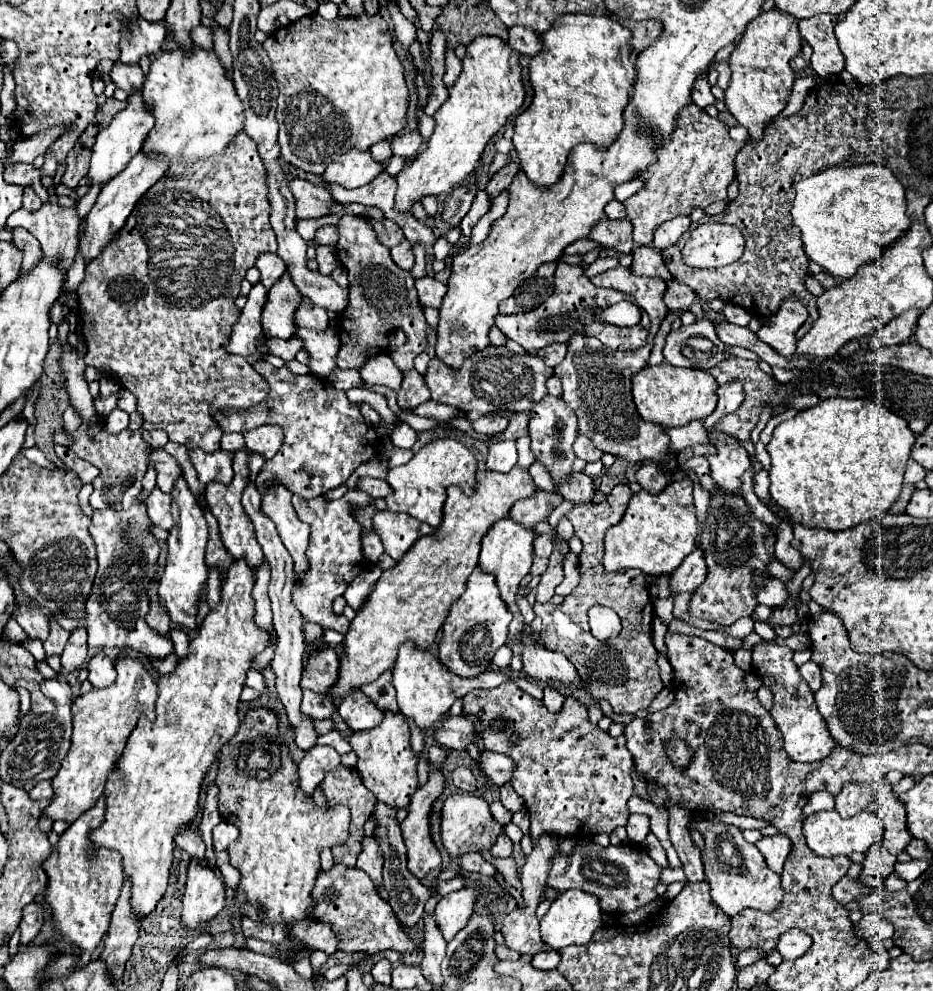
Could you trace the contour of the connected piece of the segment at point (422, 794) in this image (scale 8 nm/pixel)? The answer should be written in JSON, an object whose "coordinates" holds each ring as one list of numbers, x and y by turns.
{"coordinates":[[433,771,429,781,419,787,411,799,409,815,401,823,405,847,407,847,407,867,415,879,427,877,433,869,441,867,441,855,429,837,429,811,437,795,443,791,443,775]]}

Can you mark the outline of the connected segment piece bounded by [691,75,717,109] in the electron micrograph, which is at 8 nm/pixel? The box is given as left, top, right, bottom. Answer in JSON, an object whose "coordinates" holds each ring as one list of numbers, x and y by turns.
{"coordinates":[[703,75,703,77,699,77,699,81,695,83,695,87,693,87,693,91,691,91,691,97,693,97,693,103,697,105,697,107,701,107,701,109,705,109,705,107,709,107,709,105,715,105,715,97,713,97,713,93,711,93,711,87,709,87,709,83,707,83,707,75]]}

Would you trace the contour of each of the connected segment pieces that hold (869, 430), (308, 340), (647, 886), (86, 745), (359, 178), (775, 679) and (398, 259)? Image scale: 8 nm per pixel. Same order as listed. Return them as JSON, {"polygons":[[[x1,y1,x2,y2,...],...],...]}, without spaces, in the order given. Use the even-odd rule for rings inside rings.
{"polygons":[[[827,399,819,405,797,413,793,419,775,427,767,445,771,455,771,497,783,507,793,523,805,527,821,527,829,531,843,531,863,521,875,519,889,511,897,501,903,485,905,465,909,461,915,433,911,433,903,417,867,399]],[[299,329,299,335,303,337,303,347,311,353,311,363,309,363,309,373,315,377,327,377,331,369,335,367,335,357,341,347,339,335,335,329,327,329,323,333,315,333,309,329]],[[589,841,585,845,575,847,571,855,555,855,547,885,559,891,583,889,587,893,593,893,601,899,601,909,605,913,621,915,647,907,651,901,657,899,655,887,661,881,661,871,663,867,659,867,643,849,635,845,609,845,603,849,601,845]],[[121,655,121,659,115,663,115,669,117,679,111,687,91,689,87,695,81,695,73,701,71,749,63,759,59,773,51,779,53,799,41,817,71,825,83,811,91,809,103,795,107,777,115,771,117,759,123,753,123,745,127,743,139,717,155,719,157,685,153,683,145,665,139,659]],[[351,151,331,163,323,173,323,179,339,183,345,189,355,189,371,183,381,171,383,165,379,165,369,151]],[[759,643,753,647,753,659,751,659,751,671,763,681,763,685,773,693,773,709,771,717,777,723,779,731,783,733,783,749,787,751,791,761,819,761,825,759,833,747,835,741,831,733,827,731,827,725,823,717,817,711,813,691,809,689,807,681,799,675,797,665,791,661,793,651,785,645,773,645,773,643]],[[401,243,401,245,393,247,393,249,391,249,391,257,393,257,393,261,395,261,401,269,405,269,405,271,409,271,409,269,415,265,413,247,411,247,409,243]]]}

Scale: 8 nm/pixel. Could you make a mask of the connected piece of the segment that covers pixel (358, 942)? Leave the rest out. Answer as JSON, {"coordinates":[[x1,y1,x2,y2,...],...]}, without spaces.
{"coordinates":[[333,865,331,871,321,871,315,883,313,897,317,901,315,909,311,909,311,919,319,919,333,925,333,931,339,939,339,951,353,953,365,951,367,955,393,949,401,953,401,963,405,965,421,965,423,961,423,947,415,943,409,933,399,925,389,903,385,903,379,893,375,891,367,873,355,867]]}

